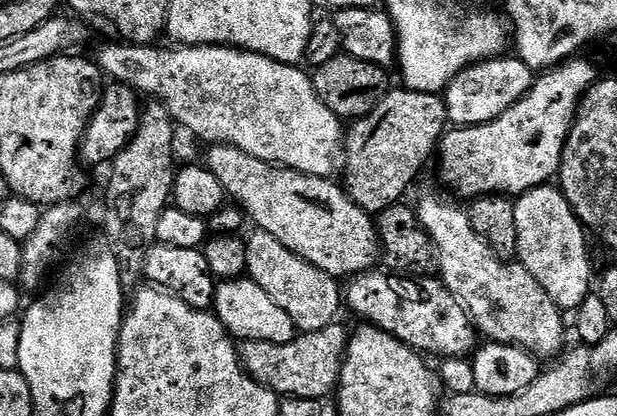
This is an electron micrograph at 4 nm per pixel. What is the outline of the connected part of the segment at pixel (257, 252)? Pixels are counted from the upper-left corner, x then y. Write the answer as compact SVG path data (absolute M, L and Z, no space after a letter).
M254 229L252 233L253 235L248 235L247 238L248 277L252 278L255 284L259 284L259 288L263 288L263 292L267 292L267 296L271 296L271 300L275 300L275 304L279 304L279 308L283 308L283 312L287 312L287 316L291 316L298 331L310 334L334 325L338 321L337 313L340 312L341 306L343 310L342 283L338 279L332 278L327 272L315 268L315 264L303 260L291 248L283 248L283 244L279 244L279 240L275 240L275 236L259 229Z

